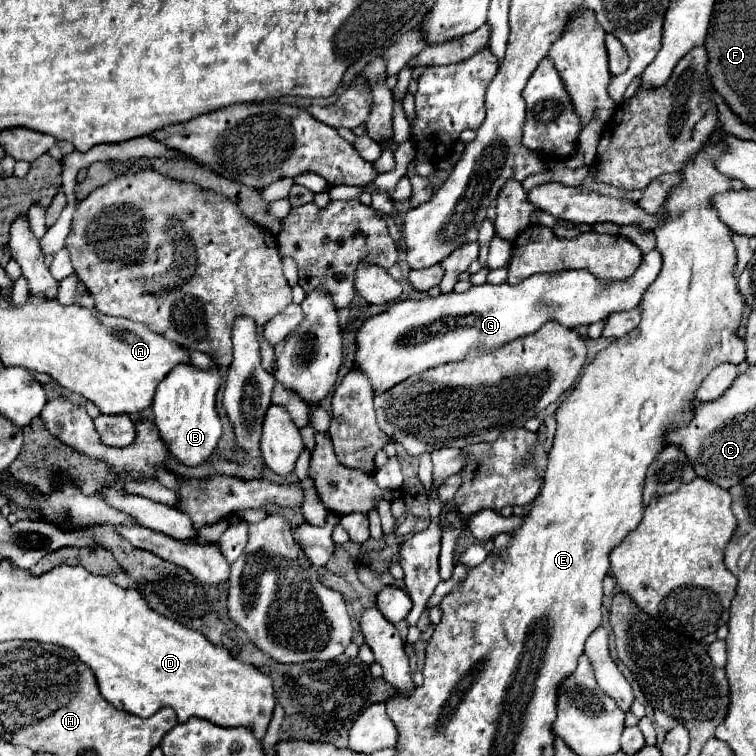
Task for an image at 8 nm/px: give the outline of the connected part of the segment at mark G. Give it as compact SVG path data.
M651 250L643 256L641 266L629 280L613 280L613 282L601 282L597 276L585 270L565 270L565 272L551 272L551 274L533 274L525 278L523 282L511 286L511 284L481 284L471 286L465 294L449 292L439 294L435 298L427 296L423 300L401 300L393 302L385 312L367 318L359 330L357 330L357 364L361 370L369 376L375 390L389 390L391 386L403 382L405 378L425 372L429 368L465 360L465 356L471 350L477 352L489 352L493 348L499 348L513 338L527 336L537 332L547 320L557 320L565 328L579 328L589 326L595 322L605 320L611 312L623 312L631 310L639 304L643 292L655 282L657 274L661 270L661 254L657 250Z

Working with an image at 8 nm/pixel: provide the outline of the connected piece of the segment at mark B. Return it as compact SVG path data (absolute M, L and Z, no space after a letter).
M177 364L177 368L173 368L173 372L169 372L169 376L165 376L165 380L161 380L157 386L153 398L155 424L175 460L185 466L203 464L217 448L221 436L221 420L215 408L215 396L219 386L221 372L217 366L201 370L193 364Z

